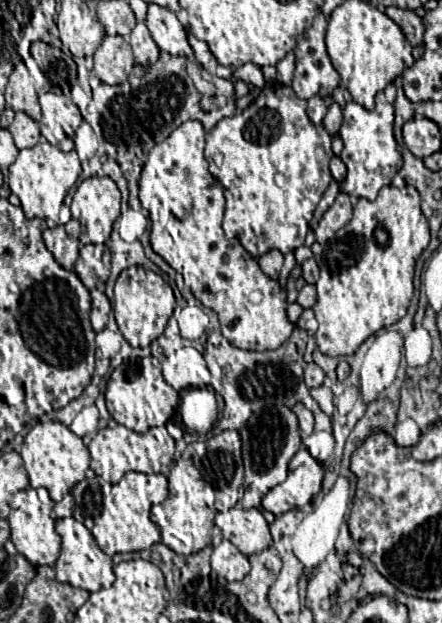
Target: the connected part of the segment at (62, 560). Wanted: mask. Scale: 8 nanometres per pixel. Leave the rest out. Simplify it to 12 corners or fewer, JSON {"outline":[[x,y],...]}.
{"outline":[[73,517],[57,519],[63,539],[59,583],[95,593],[113,585],[113,561]]}

